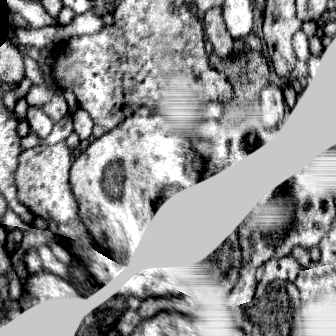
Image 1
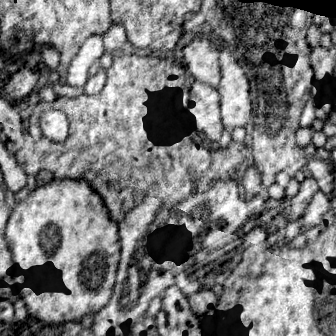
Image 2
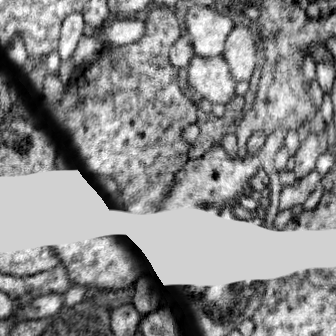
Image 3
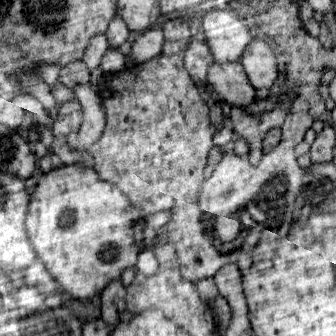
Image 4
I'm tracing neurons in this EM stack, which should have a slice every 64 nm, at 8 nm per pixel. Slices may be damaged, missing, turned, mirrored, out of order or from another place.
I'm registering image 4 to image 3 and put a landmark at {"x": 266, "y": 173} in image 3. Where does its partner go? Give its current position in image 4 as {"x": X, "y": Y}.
{"x": 284, "y": 166}

